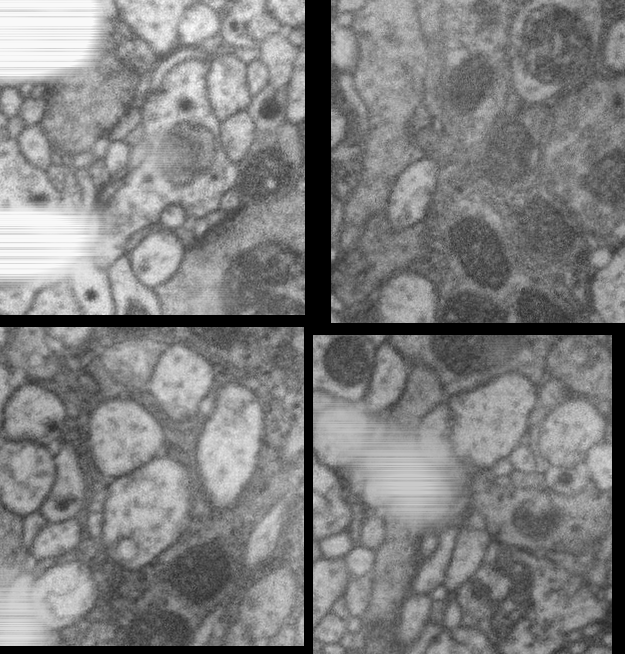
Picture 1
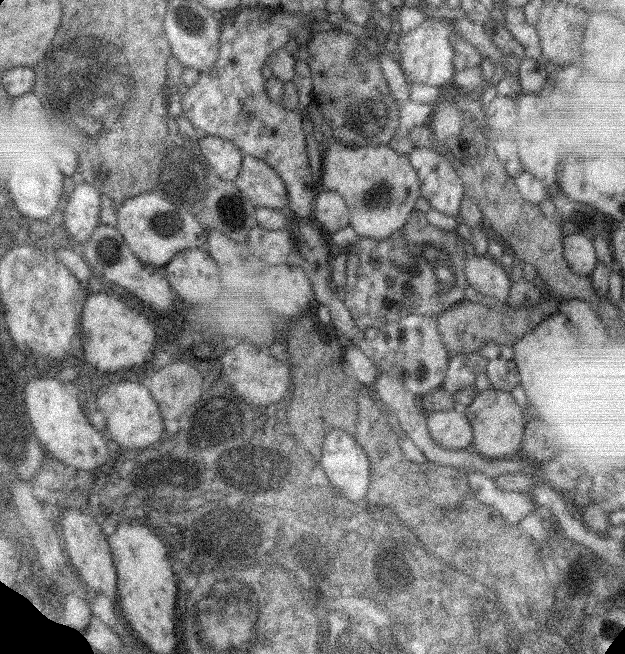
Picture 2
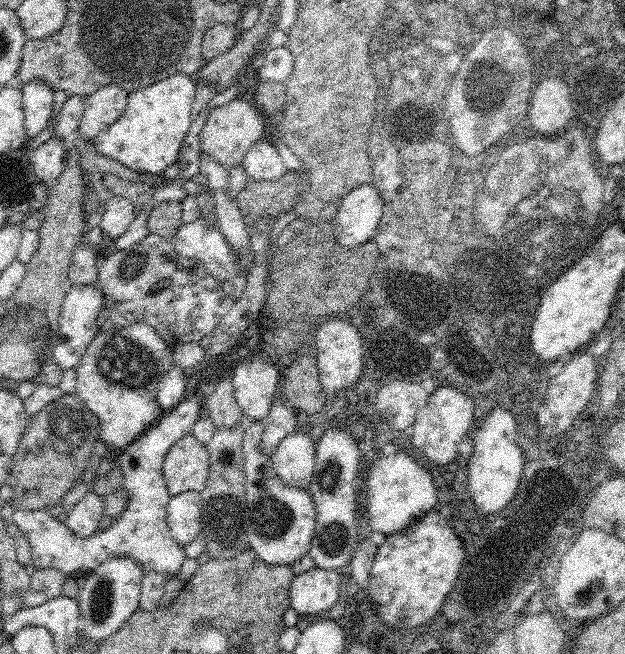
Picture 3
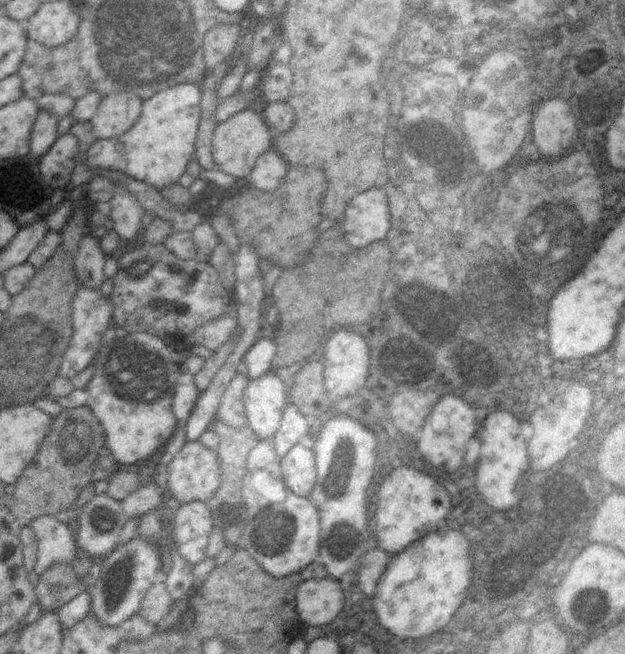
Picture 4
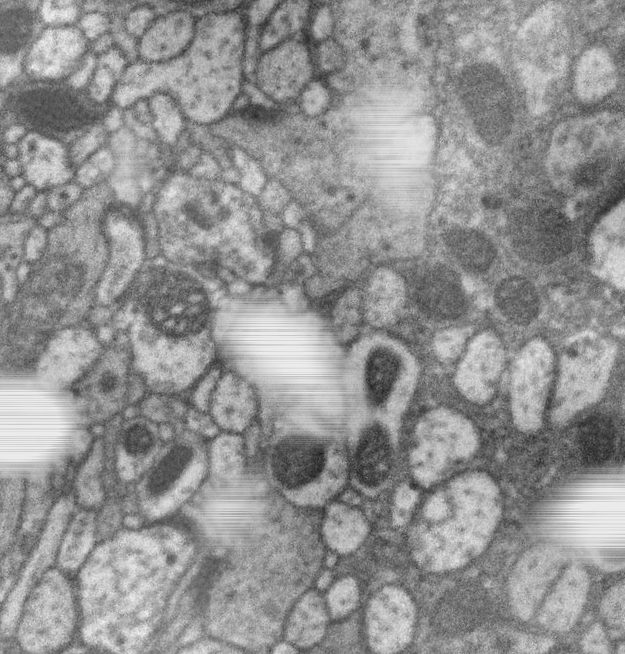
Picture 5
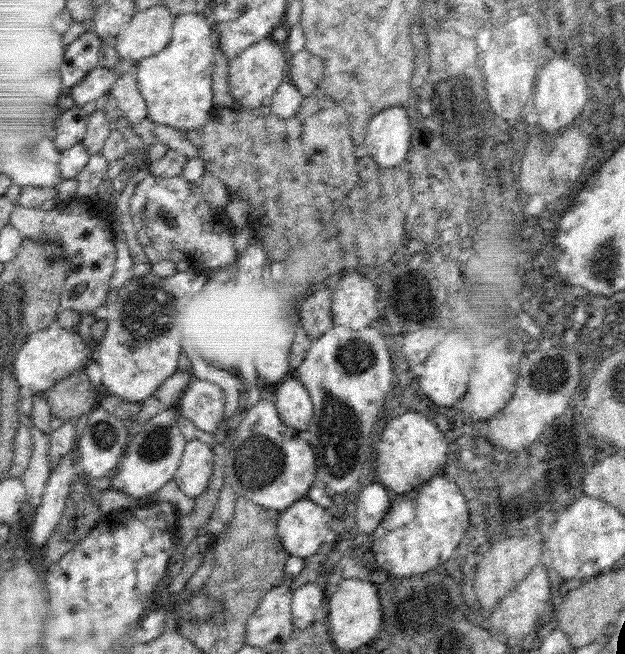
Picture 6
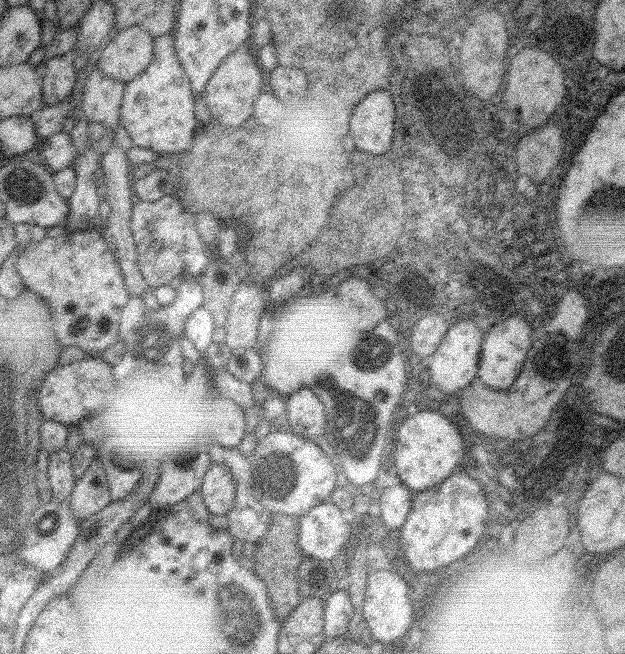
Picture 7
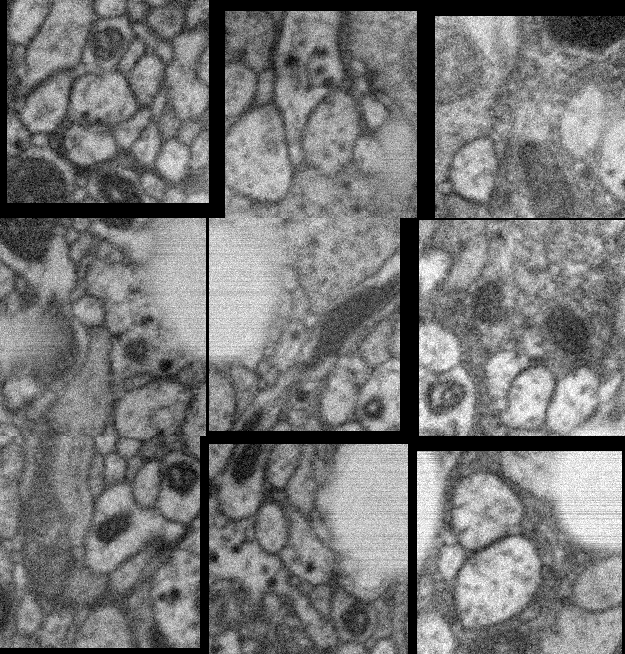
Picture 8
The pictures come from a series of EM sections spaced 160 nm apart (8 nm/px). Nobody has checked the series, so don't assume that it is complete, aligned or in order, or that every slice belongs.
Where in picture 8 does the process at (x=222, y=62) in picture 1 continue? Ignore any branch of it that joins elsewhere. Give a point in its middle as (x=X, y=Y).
(x=282, y=465)

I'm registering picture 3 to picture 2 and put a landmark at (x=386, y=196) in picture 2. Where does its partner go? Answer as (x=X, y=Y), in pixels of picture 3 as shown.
(x=116, y=356)

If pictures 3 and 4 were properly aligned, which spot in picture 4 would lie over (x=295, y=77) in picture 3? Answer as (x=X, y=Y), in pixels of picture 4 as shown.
(x=303, y=85)

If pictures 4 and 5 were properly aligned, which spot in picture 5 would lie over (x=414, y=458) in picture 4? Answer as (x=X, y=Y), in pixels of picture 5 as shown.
(x=448, y=390)

